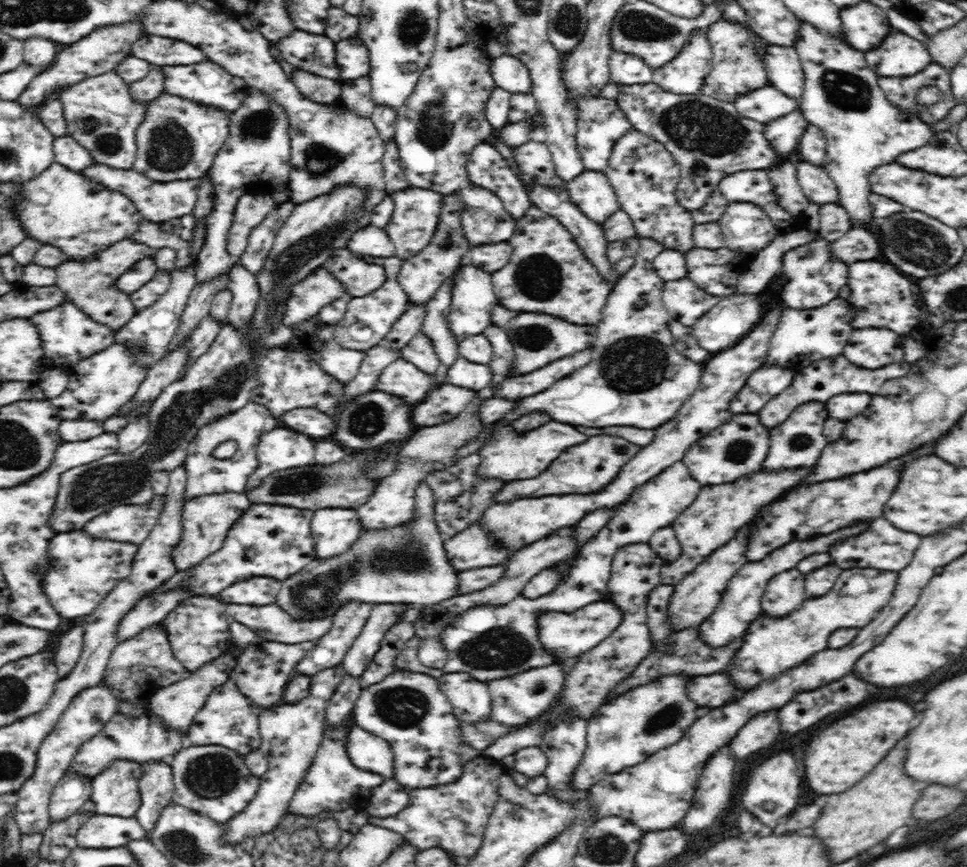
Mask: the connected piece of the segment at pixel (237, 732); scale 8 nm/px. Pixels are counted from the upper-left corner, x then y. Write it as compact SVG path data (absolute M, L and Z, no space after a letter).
M226 682L224 686L214 688L208 695L206 704L200 708L190 727L186 741L196 746L216 744L245 755L250 751L260 749L259 712L250 706L248 697L244 693L238 692L238 689Z

